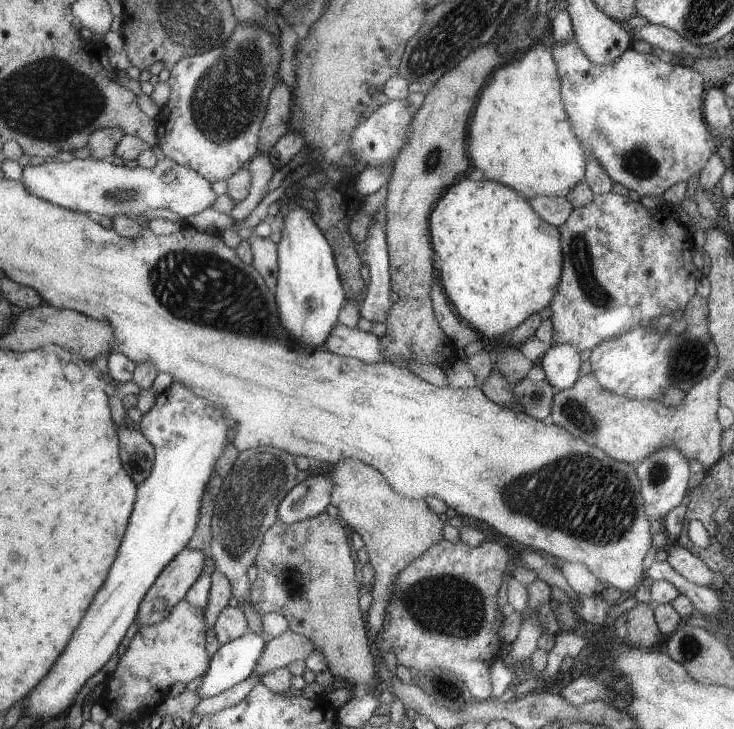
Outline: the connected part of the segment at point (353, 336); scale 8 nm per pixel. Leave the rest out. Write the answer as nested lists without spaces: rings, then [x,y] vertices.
[[[343,324],[336,325],[328,335],[325,348],[337,355],[352,357],[368,364],[388,362],[383,356],[380,338],[371,332],[353,329]]]

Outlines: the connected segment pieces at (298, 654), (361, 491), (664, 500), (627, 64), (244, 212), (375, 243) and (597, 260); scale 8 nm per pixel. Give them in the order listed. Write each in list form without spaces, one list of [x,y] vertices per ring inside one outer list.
[[[292,630],[282,633],[279,637],[273,637],[271,641],[266,643],[262,658],[257,662],[255,670],[248,675],[248,680],[244,679],[244,684],[240,690],[236,686],[234,694],[244,698],[256,684],[254,677],[261,677],[271,670],[299,663],[300,660],[305,660],[310,652],[309,640],[292,632]]]
[[[346,459],[334,464],[334,470],[328,473],[334,481],[334,488],[330,496],[330,503],[338,507],[342,518],[340,520],[358,532],[365,542],[365,547],[369,554],[369,563],[375,568],[375,579],[371,594],[373,601],[368,610],[368,632],[375,637],[383,631],[383,622],[386,620],[387,604],[393,596],[395,580],[400,571],[403,571],[414,559],[422,556],[430,547],[434,547],[442,540],[442,528],[444,524],[440,522],[440,514],[432,512],[430,506],[426,506],[425,499],[412,499],[397,493],[391,487],[391,483],[383,473],[375,468],[365,465],[363,462]]]
[[[670,445],[669,447],[660,447],[658,451],[648,455],[636,468],[636,472],[640,472],[640,480],[642,480],[642,493],[647,516],[651,517],[653,521],[658,519],[664,521],[668,512],[678,506],[682,502],[682,498],[686,496],[688,478],[690,478],[688,459],[679,448]]]
[[[575,36],[567,44],[555,44],[553,51],[562,77],[563,101],[575,133],[585,152],[594,155],[614,183],[620,182],[641,197],[660,196],[670,186],[686,183],[698,174],[717,150],[714,136],[708,132],[702,116],[704,78],[697,71],[666,63],[652,53],[638,53],[631,47],[611,65],[597,67],[580,48]]]
[[[261,152],[249,161],[247,169],[251,176],[251,187],[248,196],[236,203],[236,206],[230,212],[235,221],[245,219],[252,211],[262,207],[268,200],[270,195],[266,194],[268,192],[266,191],[266,185],[276,170],[268,156]]]
[[[373,218],[368,236],[364,240],[366,264],[370,270],[370,281],[359,311],[362,318],[374,322],[385,322],[393,305],[390,301],[391,271],[390,249],[387,247],[385,228]]]
[[[611,191],[603,195],[594,195],[590,204],[573,207],[568,220],[559,226],[559,231],[562,233],[562,247],[563,247],[563,272],[562,278],[559,282],[558,291],[556,291],[555,298],[549,304],[553,316],[550,319],[553,322],[554,329],[554,343],[568,343],[574,346],[578,352],[582,350],[591,350],[591,348],[598,347],[603,340],[614,338],[616,335],[623,334],[624,331],[630,331],[632,327],[639,327],[640,325],[649,325],[656,322],[663,314],[680,315],[682,310],[686,308],[690,300],[695,296],[696,286],[698,286],[698,276],[702,276],[702,272],[696,270],[694,262],[692,262],[692,248],[694,248],[694,240],[692,234],[674,220],[674,216],[664,216],[662,210],[646,209],[640,201],[634,201],[630,197],[624,195],[613,194]]]

